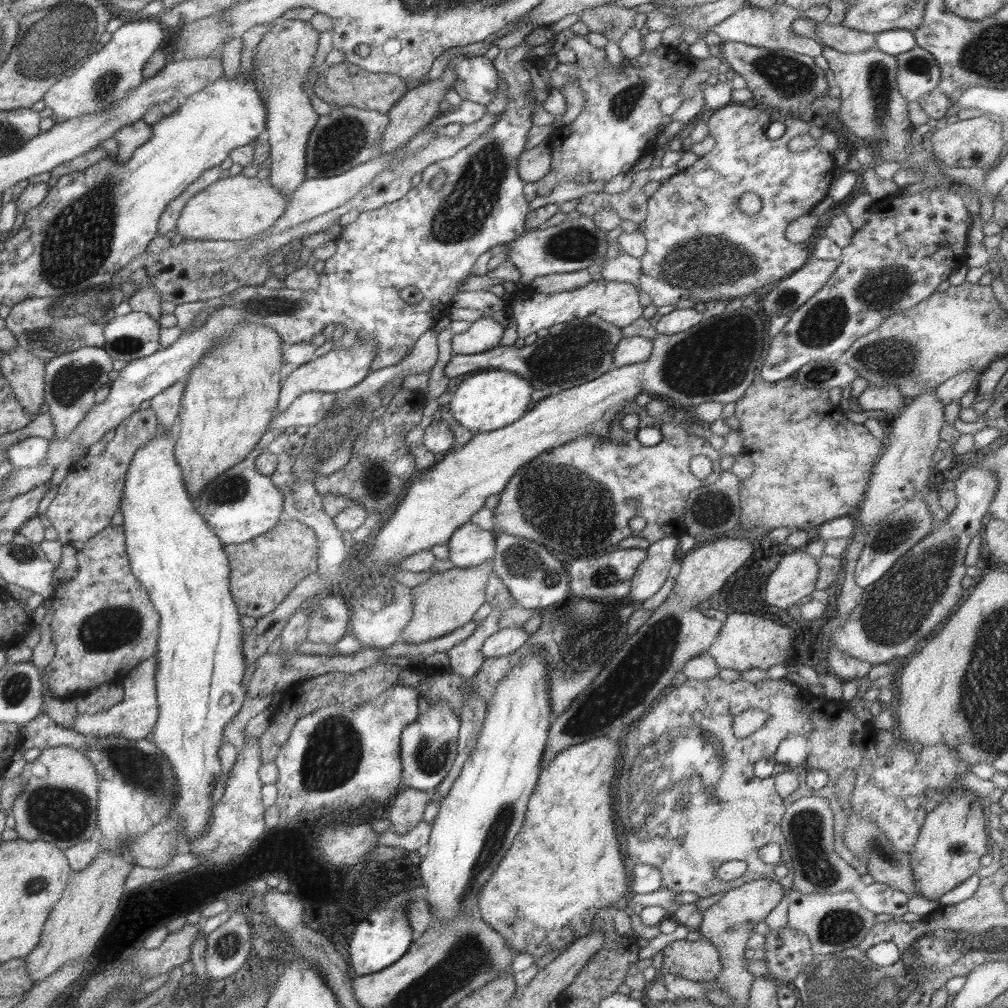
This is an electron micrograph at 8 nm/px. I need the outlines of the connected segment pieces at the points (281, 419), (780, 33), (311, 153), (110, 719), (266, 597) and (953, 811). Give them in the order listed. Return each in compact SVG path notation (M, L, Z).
M333 392L301 393L280 414L275 412L267 430L313 425L330 412L335 397L337 397L337 393Z
M774 3L771 7L761 8L743 4L741 9L725 18L725 20L709 27L709 32L715 32L722 42L741 42L756 47L767 49L781 49L793 51L805 56L819 56L821 54L821 45L811 38L801 37L792 32L793 20L802 15L802 11L791 8L791 5L785 3Z
M332 106L329 114L319 116L309 133L305 150L306 179L336 176L377 157L387 123L387 114L381 112L353 106Z
M154 656L143 660L131 668L123 678L123 698L107 710L93 713L76 713L73 720L73 730L88 738L117 736L139 741L153 730L157 720L158 704L156 703L156 687L154 677L156 674L156 659Z
M286 517L264 534L222 549L228 555L230 595L237 613L256 620L271 613L298 581L317 569L318 542L314 530Z
M955 787L950 795L926 812L919 834L913 844L910 866L915 878L916 896L937 901L949 889L977 873L979 858L992 850L985 826L982 806L985 799L976 792Z

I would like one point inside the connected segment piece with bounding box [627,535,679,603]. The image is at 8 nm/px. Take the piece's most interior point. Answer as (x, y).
(651, 572)

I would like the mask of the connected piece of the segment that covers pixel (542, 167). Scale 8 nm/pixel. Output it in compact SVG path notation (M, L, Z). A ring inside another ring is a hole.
M550 139L525 150L518 159L519 178L524 183L535 183L550 172Z

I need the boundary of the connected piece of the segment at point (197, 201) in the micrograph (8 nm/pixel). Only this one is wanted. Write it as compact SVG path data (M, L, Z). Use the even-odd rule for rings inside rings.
M242 173L229 175L187 200L175 227L185 240L243 240L267 230L285 211L287 202L288 198L267 182L245 178Z

